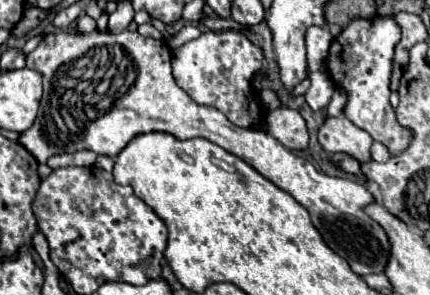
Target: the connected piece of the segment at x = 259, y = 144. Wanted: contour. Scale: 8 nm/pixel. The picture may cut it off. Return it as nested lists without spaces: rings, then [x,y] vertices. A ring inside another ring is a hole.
[[[60,31],[46,35],[40,41],[40,45],[28,55],[26,67],[36,69],[44,77],[44,97],[40,103],[40,113],[36,117],[36,123],[32,125],[32,129],[20,135],[20,143],[38,159],[38,163],[46,163],[48,157],[52,155],[74,153],[80,149],[90,149],[98,155],[108,155],[114,159],[134,137],[152,131],[170,133],[182,141],[202,137],[220,145],[228,153],[244,159],[260,175],[270,179],[274,185],[290,193],[300,205],[304,205],[312,217],[314,227],[320,231],[322,239],[328,243],[328,247],[332,247],[336,253],[340,253],[340,257],[344,257],[350,263],[352,271],[356,271],[358,275],[370,275],[370,273],[382,273],[386,269],[390,259],[390,241],[384,229],[364,213],[364,207],[376,201],[374,195],[368,191],[368,187],[358,181],[338,179],[318,173],[310,161],[288,151],[272,135],[258,129],[236,127],[218,109],[194,103],[176,85],[170,67],[170,51],[160,39],[142,37],[138,31],[122,31],[122,33],[92,31],[90,35],[72,35],[70,31]]]

